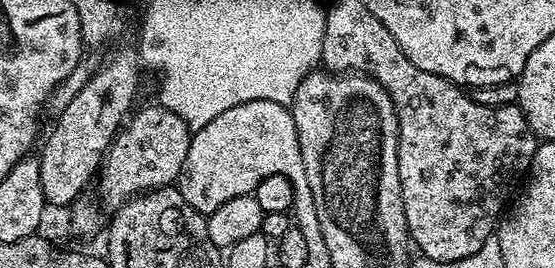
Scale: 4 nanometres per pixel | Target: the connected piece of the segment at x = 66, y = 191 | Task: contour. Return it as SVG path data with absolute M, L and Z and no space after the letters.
M137 49L116 51L110 62L103 66L101 63L95 69L92 80L88 80L88 84L84 84L84 88L76 92L68 108L64 108L64 112L53 119L54 127L51 128L46 143L45 138L41 143L42 155L37 155L36 158L40 168L40 188L51 207L72 207L79 197L87 193L86 185L95 181L106 151L135 105L133 102L138 94L138 70L140 71L140 59Z

